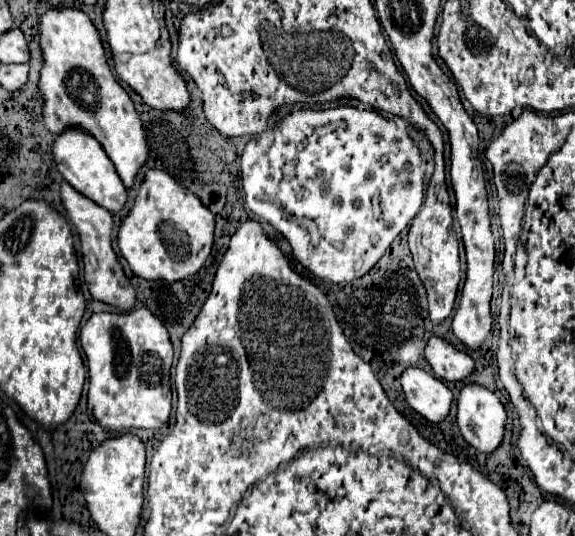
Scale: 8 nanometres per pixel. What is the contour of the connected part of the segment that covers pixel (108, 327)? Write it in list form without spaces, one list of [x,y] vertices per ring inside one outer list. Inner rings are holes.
[[[137,308],[127,314],[93,314],[79,332],[81,348],[87,356],[89,368],[89,390],[87,390],[87,412],[105,430],[125,432],[131,428],[159,428],[169,422],[171,414],[171,364],[173,346],[163,322],[153,316],[147,308]]]

